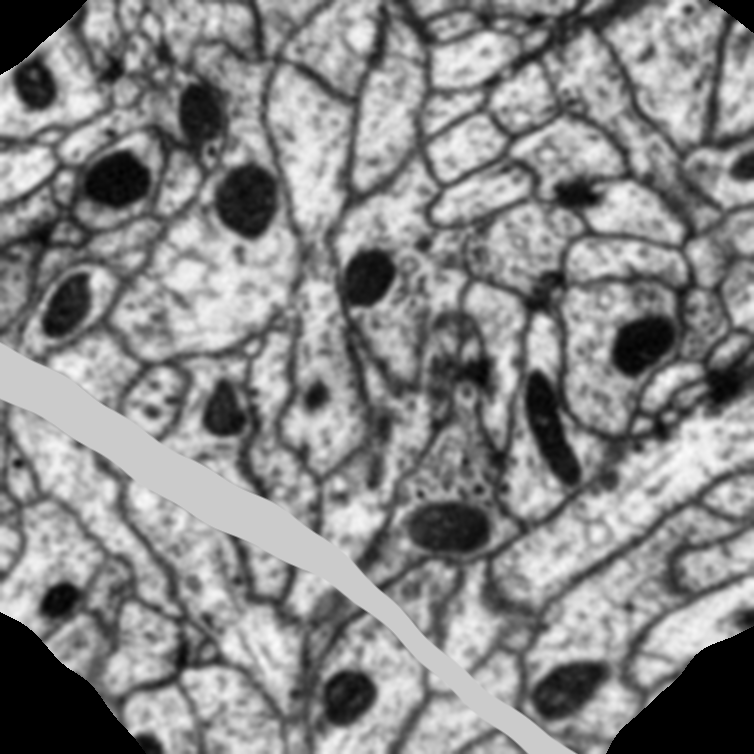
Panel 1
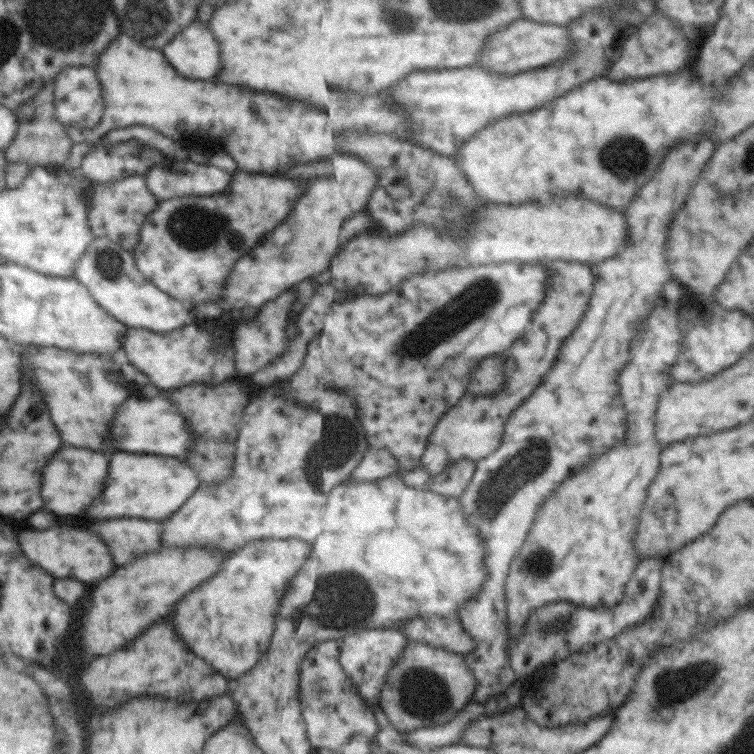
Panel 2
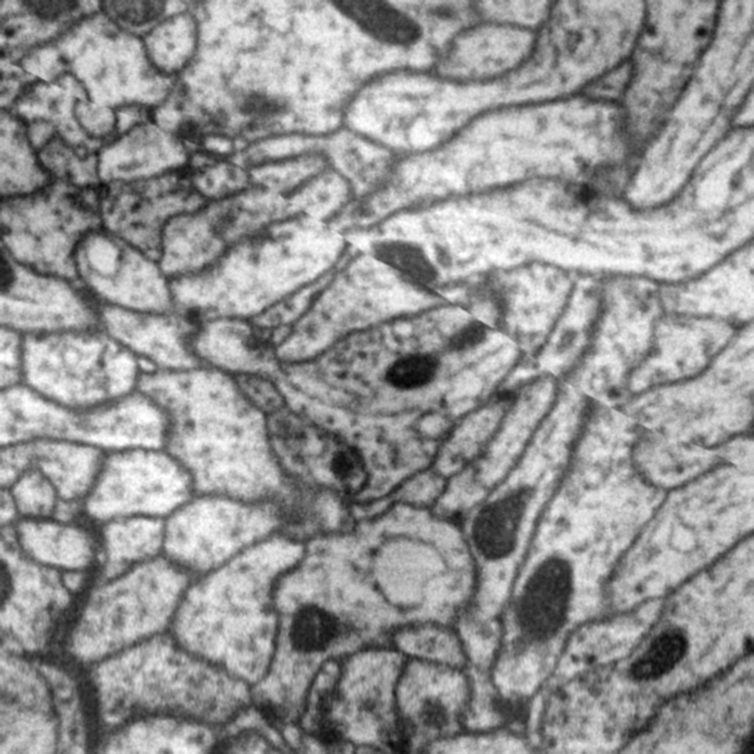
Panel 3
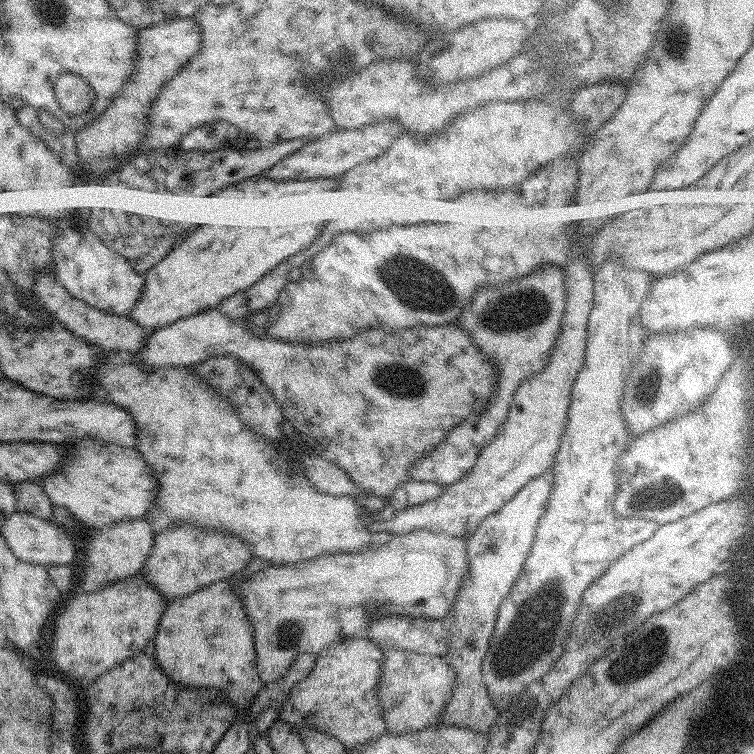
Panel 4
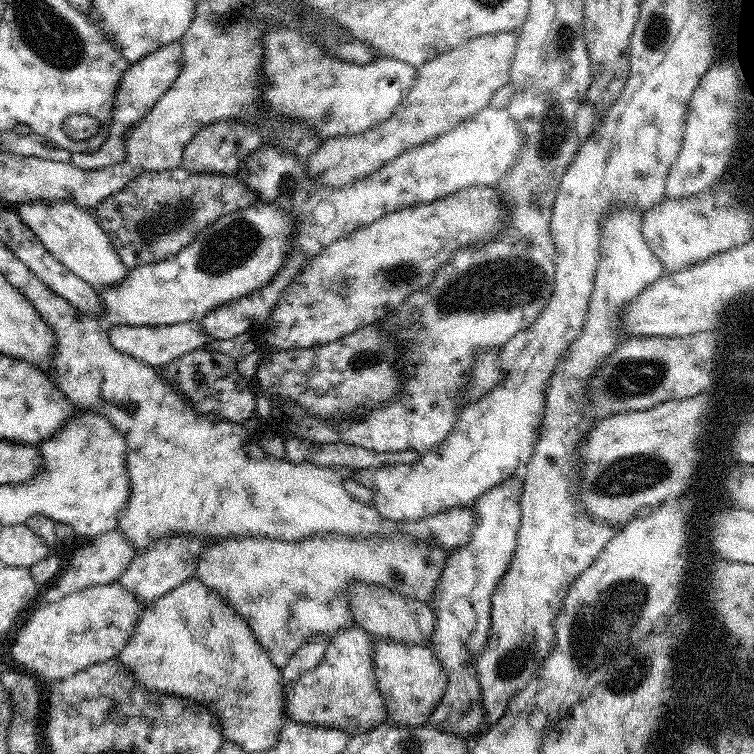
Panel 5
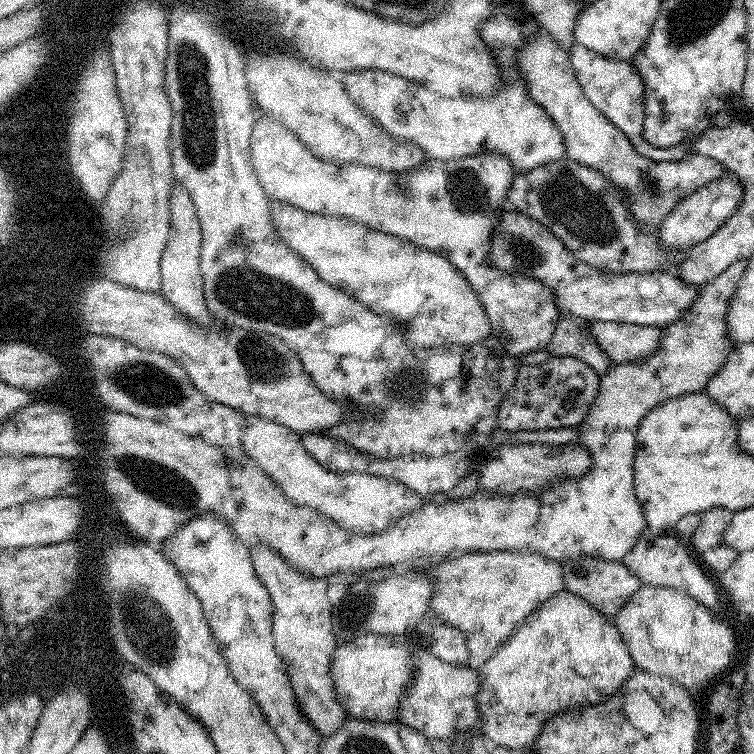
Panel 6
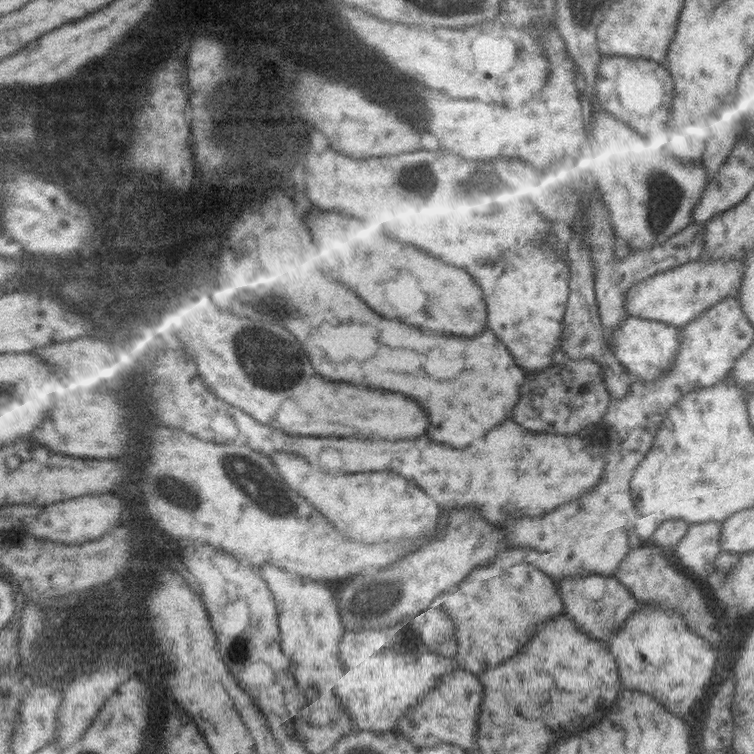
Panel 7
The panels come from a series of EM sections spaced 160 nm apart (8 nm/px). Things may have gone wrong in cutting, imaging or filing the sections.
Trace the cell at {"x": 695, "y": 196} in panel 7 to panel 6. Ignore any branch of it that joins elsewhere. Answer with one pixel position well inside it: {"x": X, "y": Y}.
{"x": 654, "y": 189}

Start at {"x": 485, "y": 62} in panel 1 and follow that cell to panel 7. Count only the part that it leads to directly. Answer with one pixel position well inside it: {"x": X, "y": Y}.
{"x": 749, "y": 529}

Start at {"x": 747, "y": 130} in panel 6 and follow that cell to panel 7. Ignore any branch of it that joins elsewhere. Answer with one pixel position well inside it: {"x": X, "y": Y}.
{"x": 733, "y": 235}

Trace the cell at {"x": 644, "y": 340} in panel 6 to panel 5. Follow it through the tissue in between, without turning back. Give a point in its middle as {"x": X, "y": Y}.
{"x": 157, "y": 346}

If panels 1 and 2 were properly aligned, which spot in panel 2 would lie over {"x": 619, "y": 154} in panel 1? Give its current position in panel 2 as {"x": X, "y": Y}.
{"x": 61, "y": 376}

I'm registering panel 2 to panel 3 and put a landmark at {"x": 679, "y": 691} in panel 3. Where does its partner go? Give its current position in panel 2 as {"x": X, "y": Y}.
{"x": 667, "y": 672}

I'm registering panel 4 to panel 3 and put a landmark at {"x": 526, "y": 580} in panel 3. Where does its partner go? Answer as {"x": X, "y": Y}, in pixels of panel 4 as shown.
{"x": 527, "y": 584}

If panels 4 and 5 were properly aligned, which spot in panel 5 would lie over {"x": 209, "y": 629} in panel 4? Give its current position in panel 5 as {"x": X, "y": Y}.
{"x": 204, "y": 619}

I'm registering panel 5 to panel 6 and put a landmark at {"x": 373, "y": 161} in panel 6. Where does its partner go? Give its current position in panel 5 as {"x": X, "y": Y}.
{"x": 381, "y": 158}

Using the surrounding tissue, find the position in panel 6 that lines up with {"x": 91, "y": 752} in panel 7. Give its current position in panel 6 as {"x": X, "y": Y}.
{"x": 88, "y": 753}

